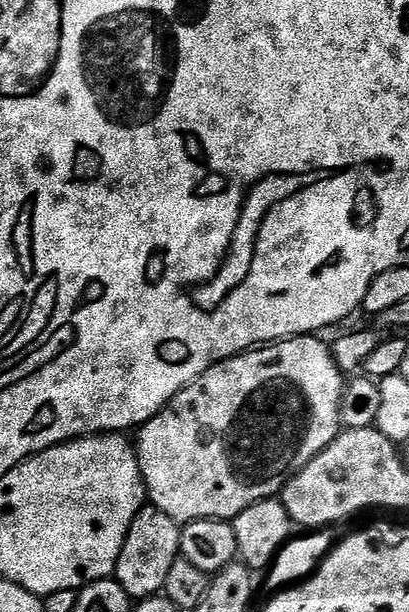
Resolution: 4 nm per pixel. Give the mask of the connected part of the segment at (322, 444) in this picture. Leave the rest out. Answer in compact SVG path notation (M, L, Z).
M298 336L295 338L287 338L284 340L278 340L272 344L262 344L254 349L246 350L244 354L235 354L232 358L224 358L222 362L217 362L210 370L203 372L190 386L185 386L180 392L175 395L169 403L159 411L151 420L147 420L136 431L137 438L135 437L135 449L137 451L137 463L141 469L141 480L145 483L145 493L148 501L155 507L159 508L163 512L167 512L167 516L171 516L171 520L175 520L179 524L187 522L194 522L200 518L223 518L226 520L232 520L239 512L243 512L243 508L250 506L252 502L259 502L262 498L272 498L280 495L281 490L284 488L286 482L289 481L293 475L298 474L302 468L310 462L315 456L319 456L319 452L323 452L323 448L327 448L327 444L334 442L341 433L343 427L341 425L341 397L345 391L345 383L347 381L346 375L343 373L340 366L337 365L337 359L333 357L333 351L328 345L325 346L320 342L320 337L317 336Z

